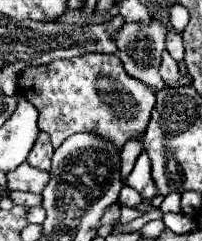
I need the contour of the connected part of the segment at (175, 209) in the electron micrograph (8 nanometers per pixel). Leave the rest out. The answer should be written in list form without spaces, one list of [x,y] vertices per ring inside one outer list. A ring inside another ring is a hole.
[[[177,191],[169,193],[161,203],[161,211],[163,213],[181,213],[181,193],[177,193]]]

